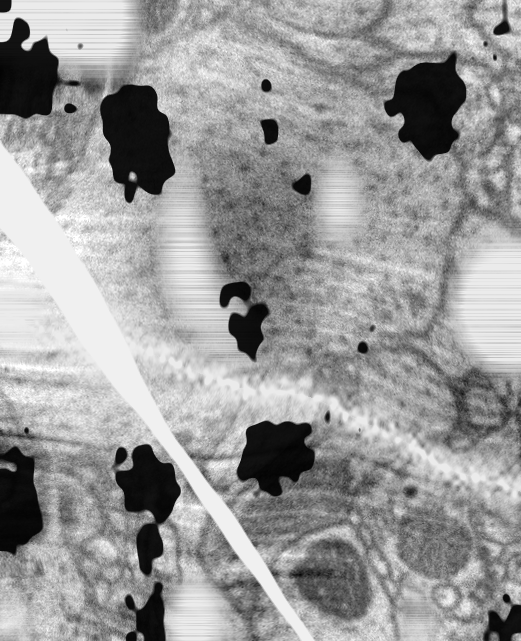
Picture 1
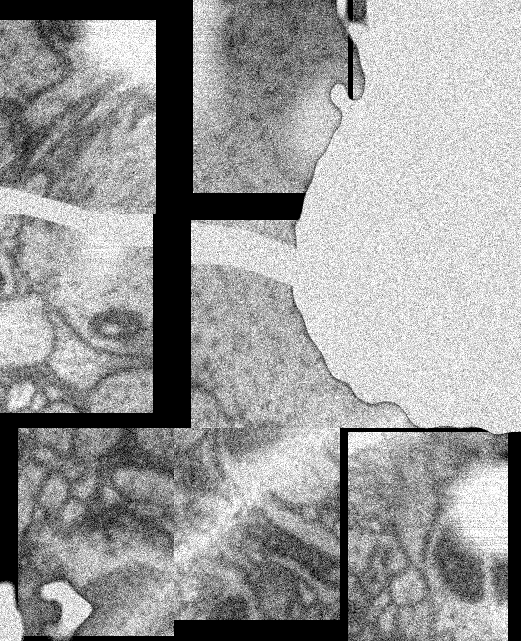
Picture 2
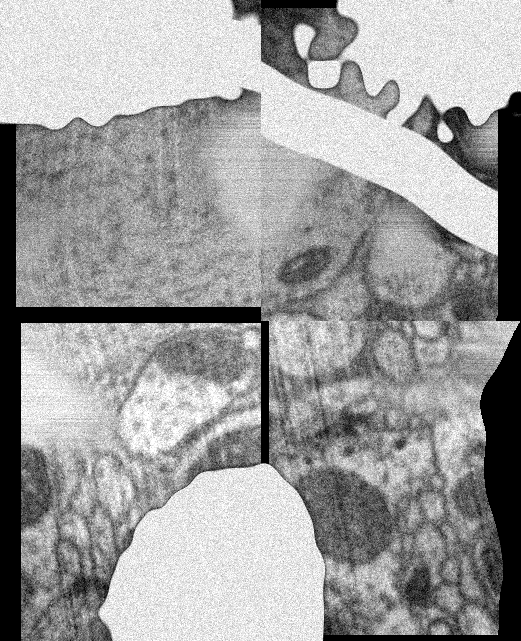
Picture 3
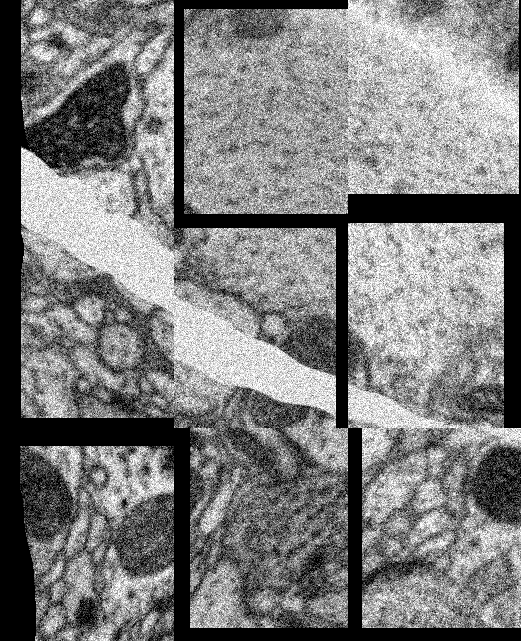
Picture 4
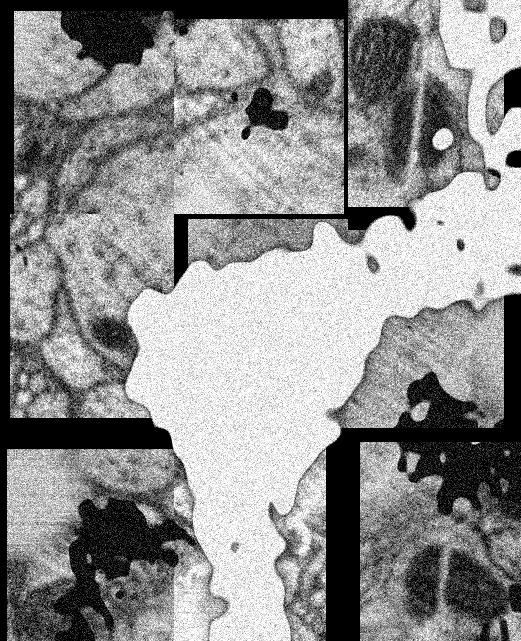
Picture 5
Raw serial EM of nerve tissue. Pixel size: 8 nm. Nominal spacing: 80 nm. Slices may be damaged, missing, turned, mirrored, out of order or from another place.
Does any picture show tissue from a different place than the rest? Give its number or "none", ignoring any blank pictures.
none

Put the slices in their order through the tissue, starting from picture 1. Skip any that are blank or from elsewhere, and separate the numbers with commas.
1, 5, 2, 3, 4

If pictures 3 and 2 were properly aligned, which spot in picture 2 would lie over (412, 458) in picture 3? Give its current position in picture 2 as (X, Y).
(47, 549)

